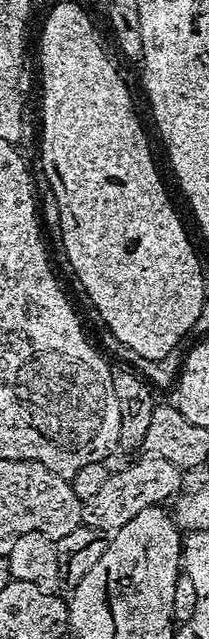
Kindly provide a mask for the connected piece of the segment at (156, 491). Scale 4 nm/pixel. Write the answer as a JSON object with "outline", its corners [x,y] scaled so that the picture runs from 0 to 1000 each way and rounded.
{"outline":[[[679,714],[665,723],[641,723],[589,736],[550,734],[531,739],[517,751],[498,751],[498,759],[459,768],[459,776],[392,787],[392,822],[493,833],[593,826],[593,820],[612,820],[632,808],[670,808],[689,795],[809,787],[876,765],[871,748],[880,748],[876,737],[804,726],[804,720]]]}

